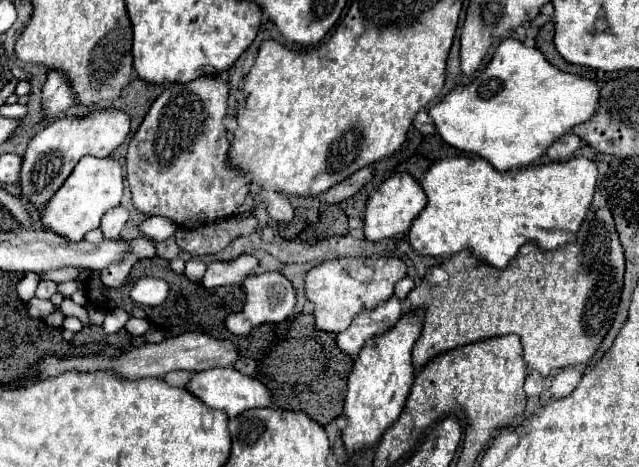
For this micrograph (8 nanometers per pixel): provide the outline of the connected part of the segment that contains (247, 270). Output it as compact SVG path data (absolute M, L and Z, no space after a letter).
M242 254L230 262L220 262L214 260L208 264L206 274L202 278L202 284L206 288L216 288L216 286L240 286L250 274L258 270L258 258L250 254Z

